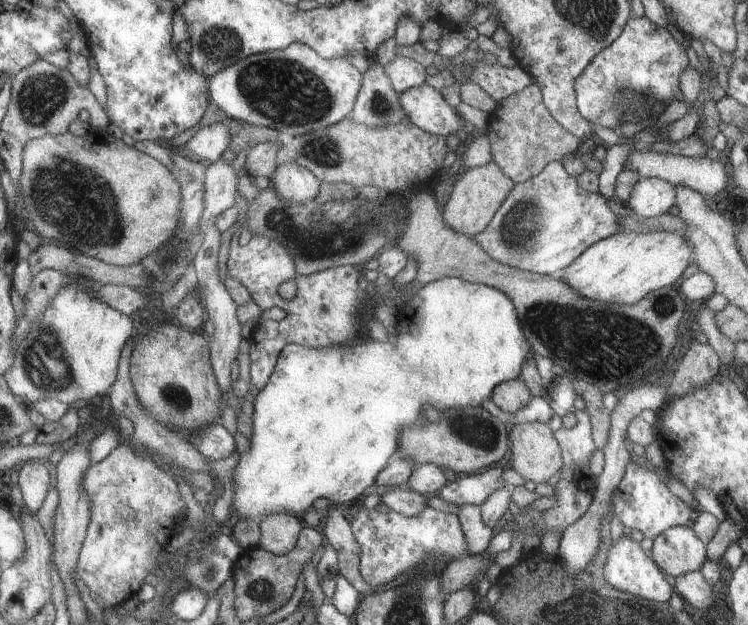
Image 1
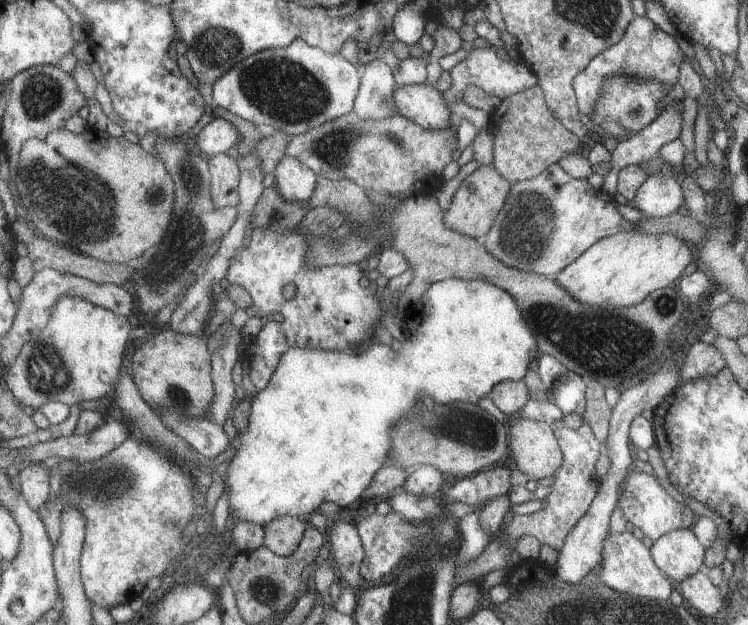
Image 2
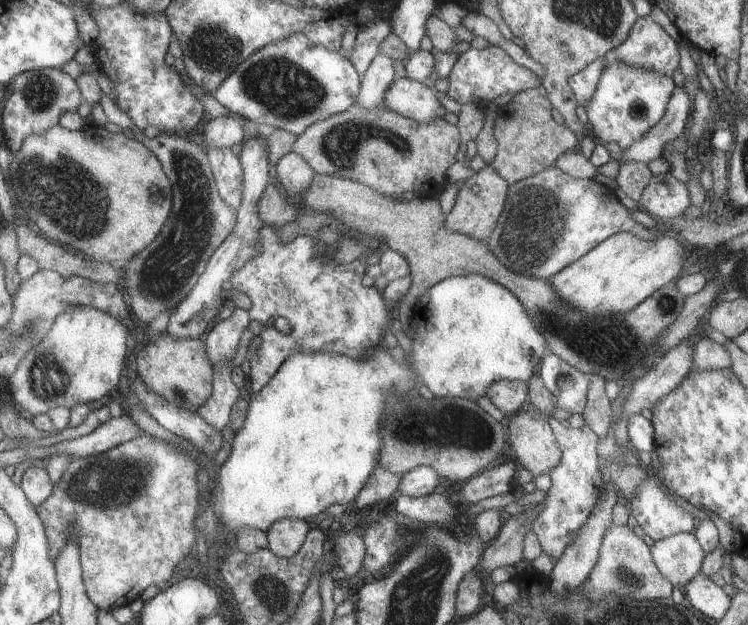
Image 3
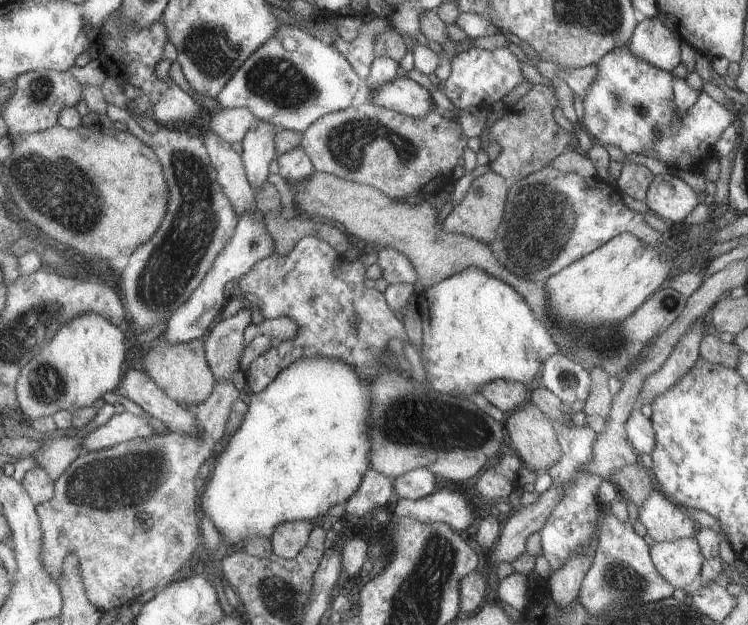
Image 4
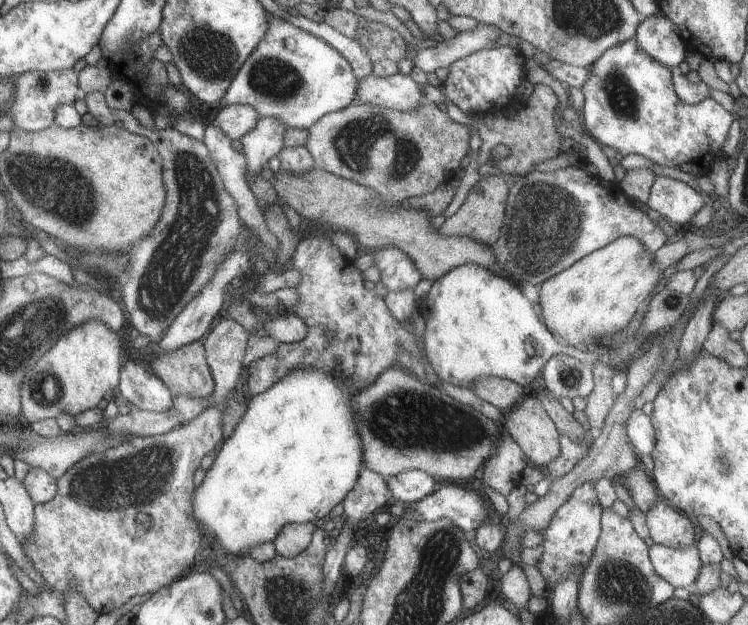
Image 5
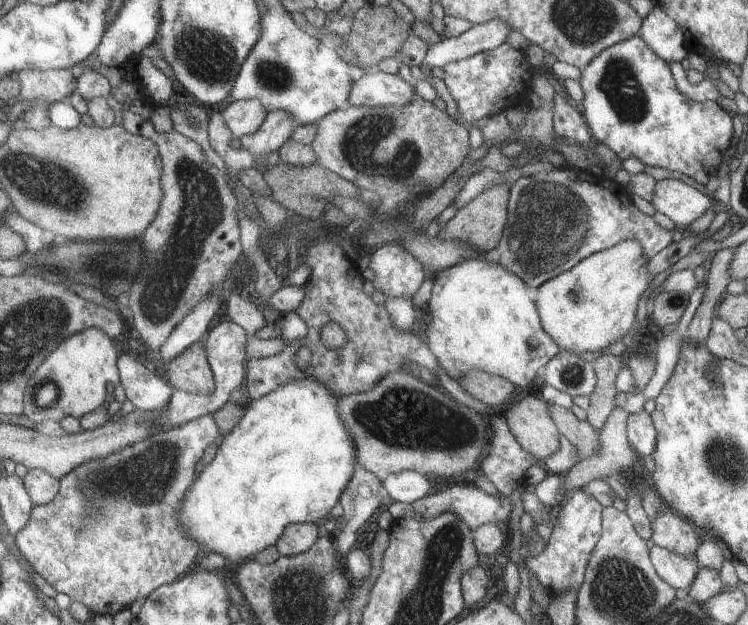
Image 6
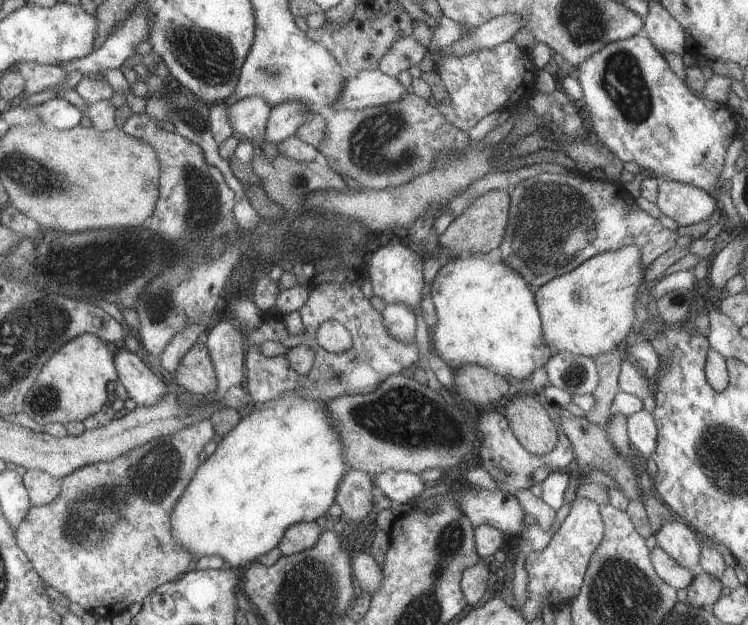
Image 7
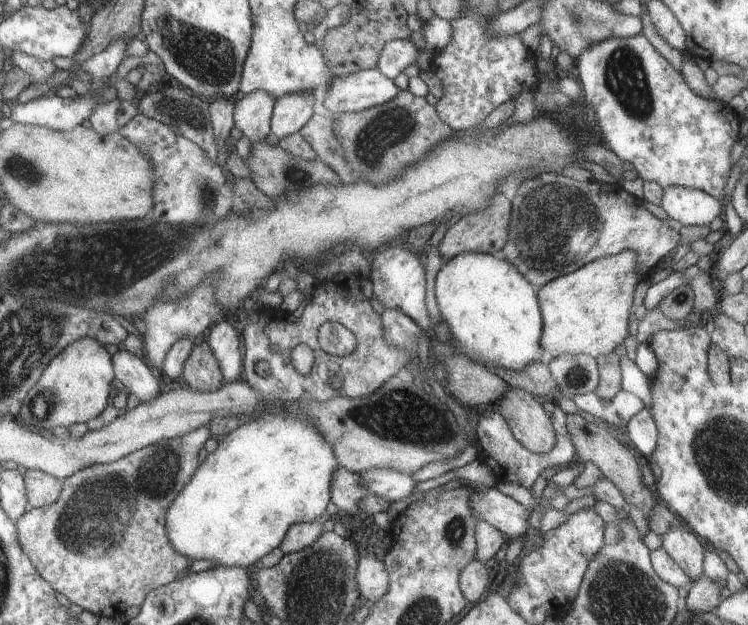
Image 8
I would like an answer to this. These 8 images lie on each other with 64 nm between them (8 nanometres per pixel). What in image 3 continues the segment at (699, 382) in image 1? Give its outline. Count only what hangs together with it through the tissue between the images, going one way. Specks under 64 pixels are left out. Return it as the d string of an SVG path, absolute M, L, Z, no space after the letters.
M708 336L696 338L691 371L730 369L731 364L729 350L723 344L716 343Z

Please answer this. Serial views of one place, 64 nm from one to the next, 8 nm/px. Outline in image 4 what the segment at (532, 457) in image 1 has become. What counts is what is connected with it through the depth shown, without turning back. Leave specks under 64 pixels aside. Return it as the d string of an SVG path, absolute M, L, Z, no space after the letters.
M529 401L504 417L504 427L508 430L510 442L525 466L538 474L548 472L560 460L560 456L563 456L563 452L560 452L560 444L556 440L554 425L540 407Z

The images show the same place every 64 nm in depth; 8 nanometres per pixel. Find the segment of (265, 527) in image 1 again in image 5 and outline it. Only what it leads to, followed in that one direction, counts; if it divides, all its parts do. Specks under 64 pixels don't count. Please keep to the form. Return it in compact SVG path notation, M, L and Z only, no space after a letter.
M289 523L281 530L281 534L274 540L278 555L283 557L298 556L308 548L312 542L316 527L313 523Z

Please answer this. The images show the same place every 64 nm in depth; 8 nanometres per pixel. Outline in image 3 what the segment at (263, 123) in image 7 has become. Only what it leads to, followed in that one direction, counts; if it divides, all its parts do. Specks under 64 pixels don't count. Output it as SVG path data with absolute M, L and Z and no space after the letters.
M228 113L206 124L204 135L199 139L205 148L228 148L244 140L244 123L241 114Z

